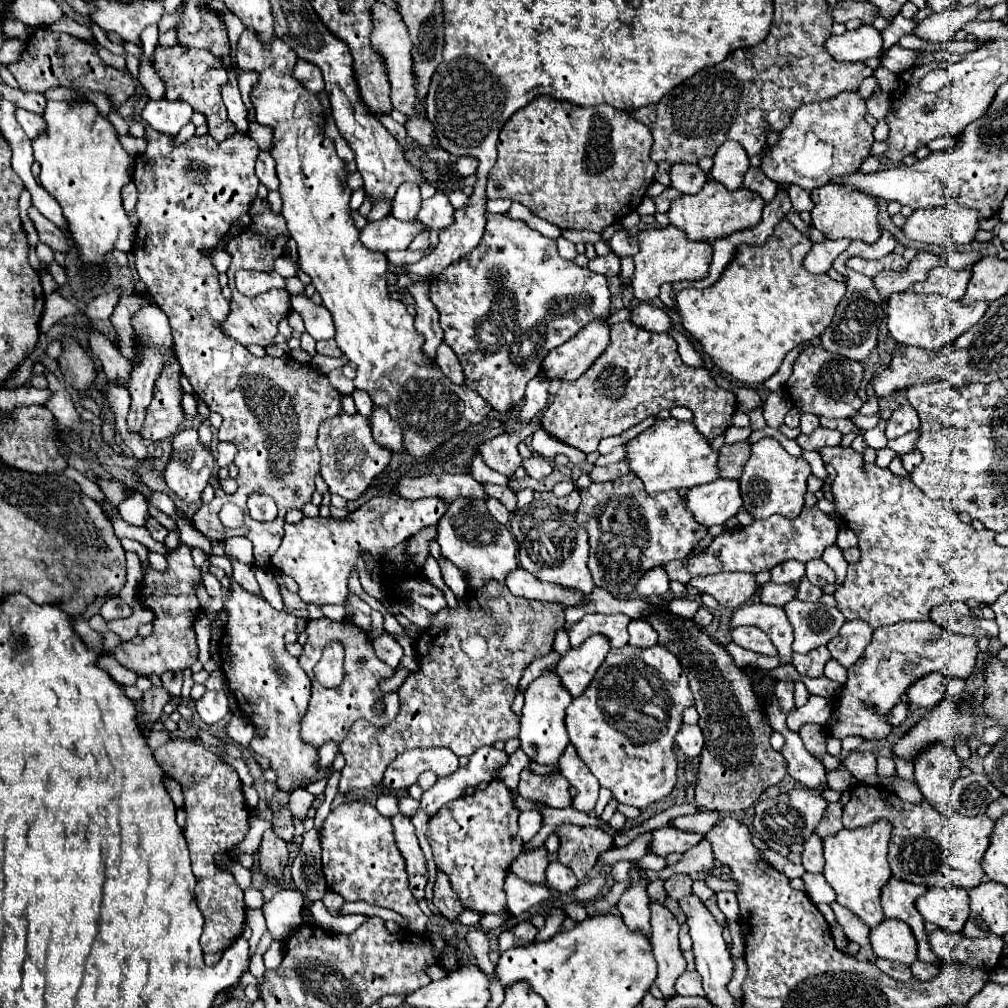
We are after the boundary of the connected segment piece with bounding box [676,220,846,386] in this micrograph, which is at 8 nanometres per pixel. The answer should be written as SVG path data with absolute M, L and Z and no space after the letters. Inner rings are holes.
M782 220L774 234L768 238L766 246L746 246L742 254L722 272L722 278L710 290L686 288L676 296L676 306L682 318L682 328L702 344L702 350L712 358L716 368L730 374L734 380L756 386L766 382L782 364L784 356L802 342L820 336L832 316L836 306L846 294L846 284L828 278L826 274L810 274L804 270L802 260L812 248L812 242L800 234L788 220Z

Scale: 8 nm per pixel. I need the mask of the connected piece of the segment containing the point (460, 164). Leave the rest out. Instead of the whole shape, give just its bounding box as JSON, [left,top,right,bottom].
[456,156,478,178]

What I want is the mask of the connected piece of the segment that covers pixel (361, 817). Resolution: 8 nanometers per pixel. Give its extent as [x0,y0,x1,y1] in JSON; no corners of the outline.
[320,802,428,934]

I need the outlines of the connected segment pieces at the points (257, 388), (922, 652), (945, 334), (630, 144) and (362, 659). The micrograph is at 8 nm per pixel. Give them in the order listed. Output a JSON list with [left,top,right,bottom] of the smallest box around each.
[[132,124,340,561],[824,620,976,740],[888,292,986,350],[488,96,656,232],[300,618,398,748]]

